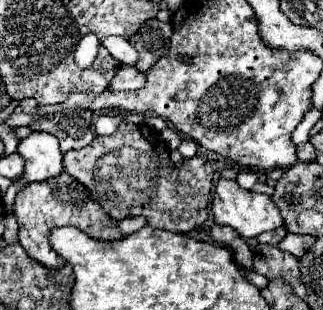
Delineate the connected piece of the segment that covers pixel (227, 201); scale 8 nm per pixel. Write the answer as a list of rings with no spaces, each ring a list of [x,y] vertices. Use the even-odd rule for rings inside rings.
[[[218,180],[214,198],[212,198],[212,214],[214,214],[216,224],[234,228],[242,238],[256,238],[262,232],[270,232],[270,230],[284,226],[280,210],[276,208],[270,196],[244,190],[238,186],[236,180]]]

